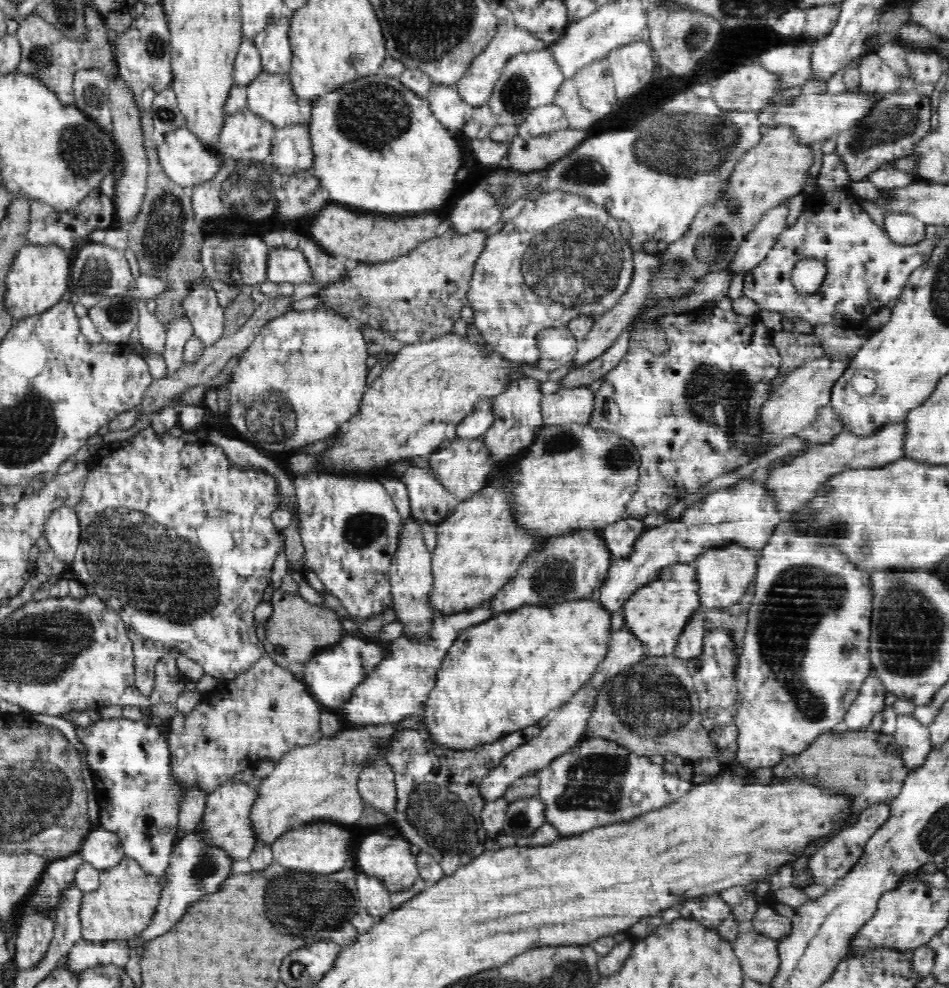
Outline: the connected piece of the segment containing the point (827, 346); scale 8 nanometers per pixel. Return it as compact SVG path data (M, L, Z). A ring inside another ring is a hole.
M822 326L814 328L824 351L824 357L830 361L838 359L847 368L849 362L858 354L866 339L856 334L855 330Z

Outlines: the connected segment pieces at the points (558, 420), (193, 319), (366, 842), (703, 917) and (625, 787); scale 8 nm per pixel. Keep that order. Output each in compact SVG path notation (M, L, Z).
M562 386L558 391L540 396L540 410L546 427L566 423L588 424L593 392L588 386Z
M197 284L180 302L180 309L193 326L193 336L204 345L213 347L225 334L225 311L218 303L217 288Z
M366 834L359 845L356 861L362 873L378 879L389 891L407 891L419 876L416 855L403 835Z
M719 893L695 897L680 907L681 917L704 922L704 925L719 928L722 920L728 918L731 908L722 901Z
M588 739L581 740L574 748L566 751L562 756L555 758L542 772L540 772L539 778L539 797L546 803L547 806L547 820L552 824L555 824L559 829L561 834L564 836L573 836L580 834L581 832L586 832L604 825L618 823L620 821L629 820L630 818L635 818L638 815L642 815L648 811L654 811L656 809L666 807L672 804L675 800L678 800L684 794L688 794L692 788L692 782L688 780L682 780L677 774L666 774L659 764L654 764L649 759L649 757L638 756L631 750L620 746L618 743L613 743L612 741L606 739Z

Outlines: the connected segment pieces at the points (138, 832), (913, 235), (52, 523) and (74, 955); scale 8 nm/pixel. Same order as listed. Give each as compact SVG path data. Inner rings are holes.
M110 718L98 720L86 727L78 729L79 737L91 748L89 756L96 790L95 799L99 810L99 826L114 832L120 839L124 854L134 858L148 872L162 877L172 842L176 839L178 830L178 814L186 796L186 783L180 774L176 773L174 757L168 739L162 736L160 726L152 723L152 719L128 720L128 718Z
M888 212L885 225L885 233L896 244L915 245L923 240L925 225L910 212Z
M60 507L52 511L43 524L43 536L58 560L71 563L81 539L81 526L75 507Z
M82 937L68 952L71 968L115 964L124 967L130 960L128 940L86 940Z

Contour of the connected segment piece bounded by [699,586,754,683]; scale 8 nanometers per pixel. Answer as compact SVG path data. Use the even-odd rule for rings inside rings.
M751 586L738 604L719 609L702 605L699 610L705 639L714 630L724 630L726 636L729 636L731 652L735 657L735 668L733 669L735 683L737 682L738 668L740 668L740 656L742 656L742 646L748 624L749 608L753 602L753 594L754 590Z

